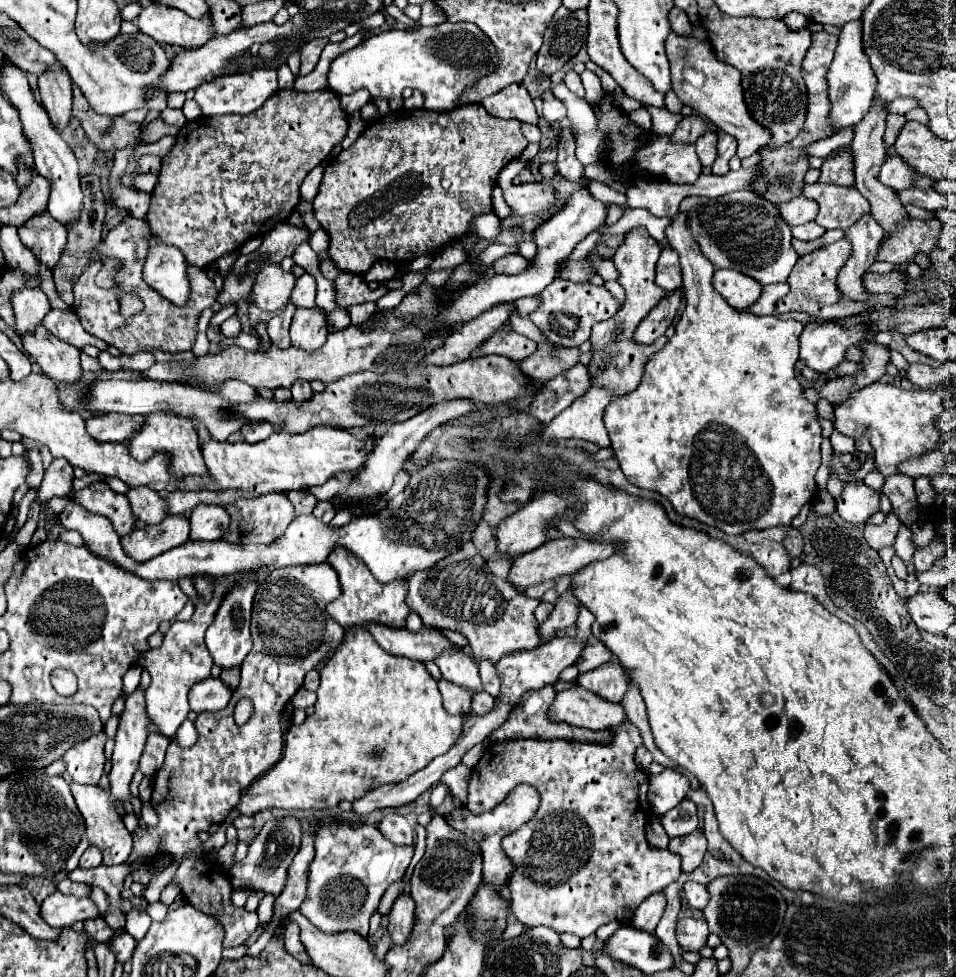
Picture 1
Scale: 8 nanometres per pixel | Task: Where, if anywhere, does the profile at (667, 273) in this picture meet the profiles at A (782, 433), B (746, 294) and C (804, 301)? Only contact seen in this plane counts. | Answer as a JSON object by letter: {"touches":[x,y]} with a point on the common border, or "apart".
{"A":{"touches":[679,262]},"B":"apart","C":"apart"}

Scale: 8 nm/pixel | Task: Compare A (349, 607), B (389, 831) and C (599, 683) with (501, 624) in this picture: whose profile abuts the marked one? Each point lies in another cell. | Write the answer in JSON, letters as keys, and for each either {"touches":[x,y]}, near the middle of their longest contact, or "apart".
{"A":{"touches":[406,596]},"B":"apart","C":"apart"}

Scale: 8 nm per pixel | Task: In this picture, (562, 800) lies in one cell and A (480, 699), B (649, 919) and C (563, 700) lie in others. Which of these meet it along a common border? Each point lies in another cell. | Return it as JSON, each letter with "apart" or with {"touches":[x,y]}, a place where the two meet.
{"A":"apart","B":{"touches":[641,901]},"C":{"touches":[618,724]}}

